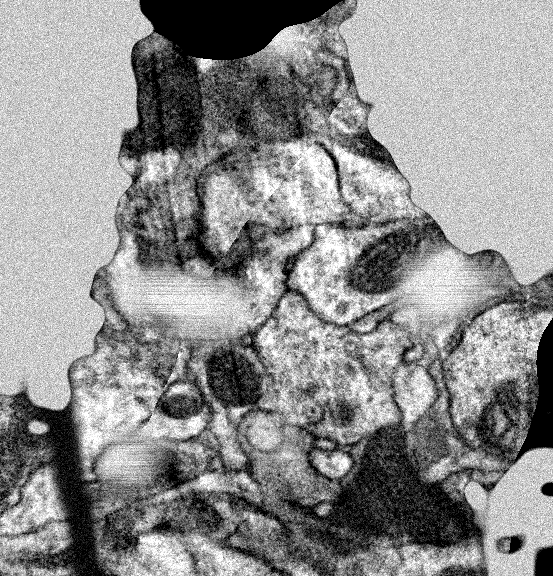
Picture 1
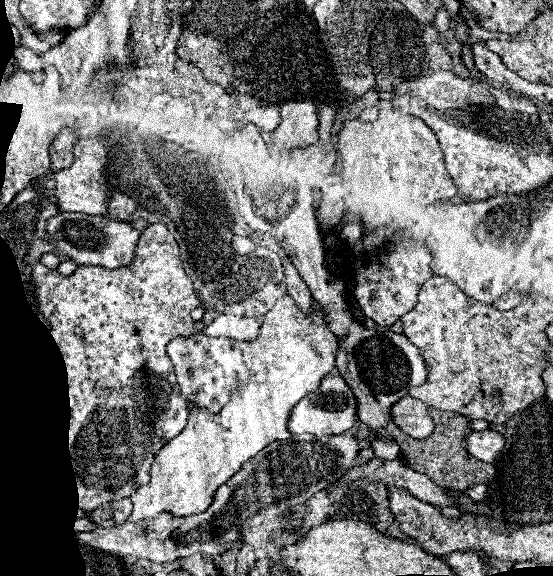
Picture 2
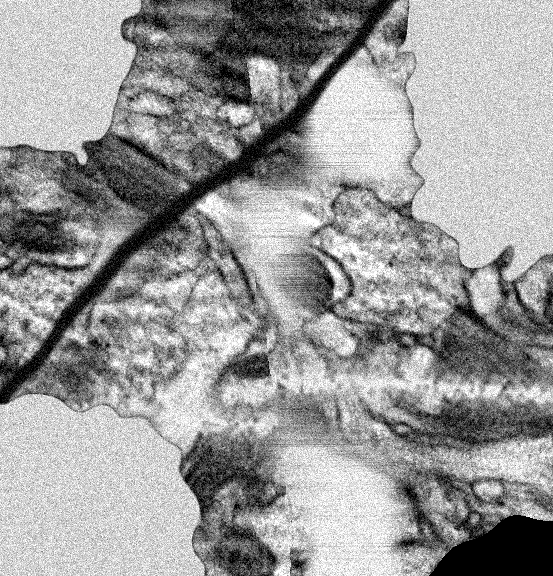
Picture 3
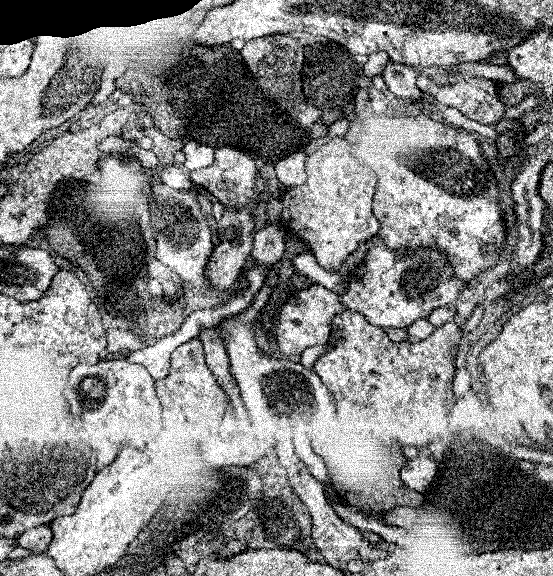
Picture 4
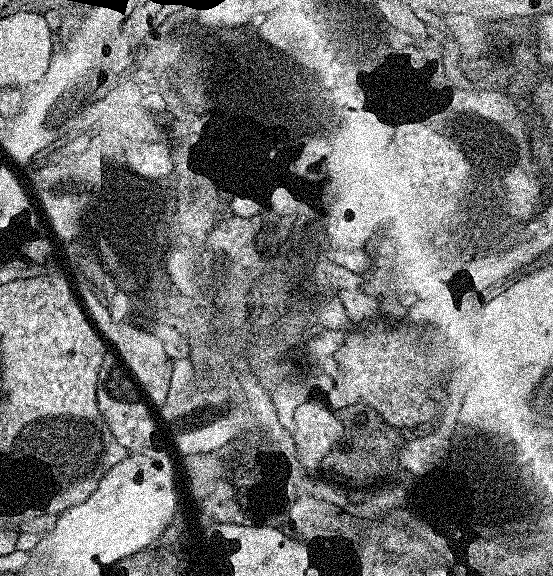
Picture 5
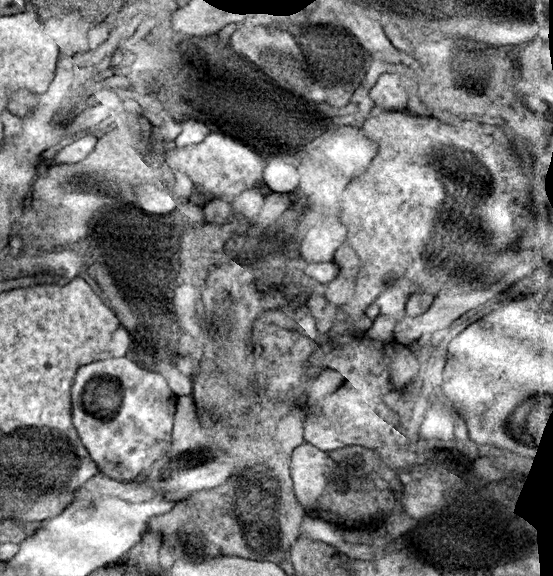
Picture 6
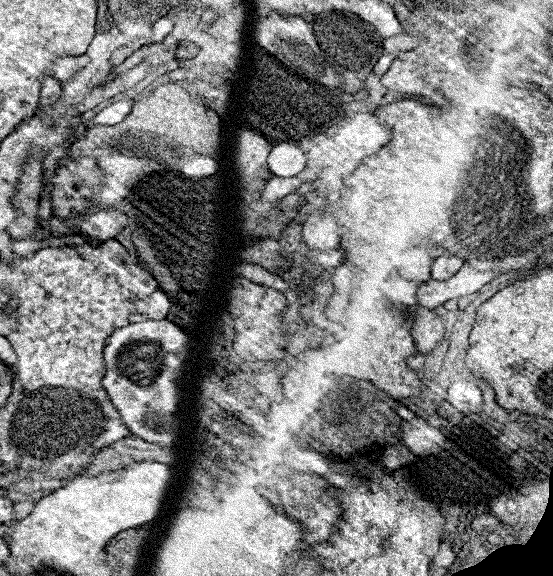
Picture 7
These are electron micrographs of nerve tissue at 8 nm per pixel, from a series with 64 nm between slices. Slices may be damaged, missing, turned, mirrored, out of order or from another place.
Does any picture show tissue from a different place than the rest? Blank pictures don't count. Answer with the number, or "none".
none

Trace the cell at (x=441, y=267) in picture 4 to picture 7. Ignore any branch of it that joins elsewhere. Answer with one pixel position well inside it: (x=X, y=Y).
(x=417, y=264)

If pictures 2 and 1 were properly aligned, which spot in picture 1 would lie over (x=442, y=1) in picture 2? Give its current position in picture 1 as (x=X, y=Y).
(x=330, y=65)

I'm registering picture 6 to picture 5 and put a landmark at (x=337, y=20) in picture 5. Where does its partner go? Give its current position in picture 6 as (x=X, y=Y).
(x=317, y=45)

